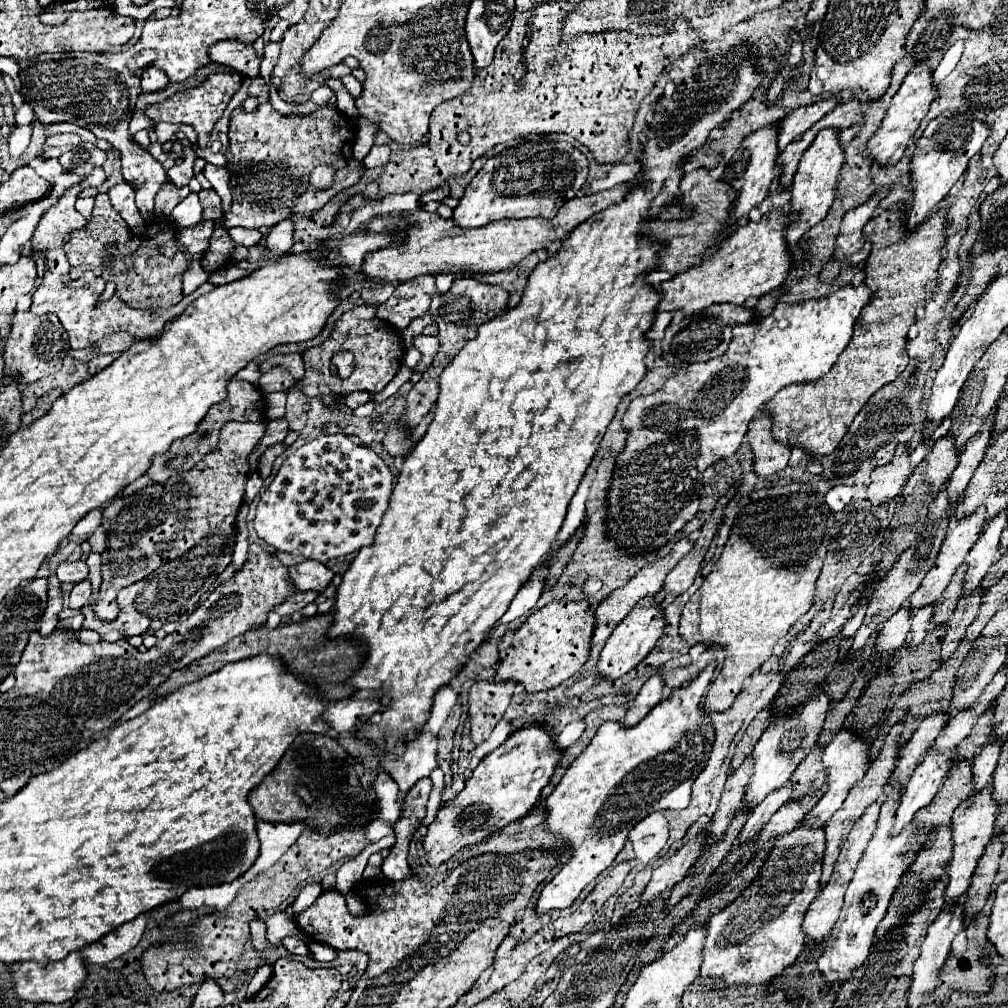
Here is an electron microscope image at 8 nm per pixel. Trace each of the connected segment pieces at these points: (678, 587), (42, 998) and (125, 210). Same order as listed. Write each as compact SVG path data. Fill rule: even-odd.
M721 498L719 504L717 504L717 508L715 508L715 512L711 514L711 518L703 524L701 534L695 540L695 548L667 576L667 582L665 582L665 588L663 588L665 590L665 602L673 598L671 594L675 594L675 596L683 594L691 586L691 582L695 580L695 576L697 576L697 572L701 568L701 562L703 562L703 558L705 558L705 554L707 554L707 550L711 546L711 540L717 534L717 526L719 526L719 520L721 520L725 504L727 504L727 498Z
M75 950L61 962L49 962L47 966L41 966L39 962L23 962L23 964L19 964L17 972L13 972L13 976L17 978L17 996L21 1000L29 1000L29 1002L37 1002L37 1004L39 1002L61 1004L61 1002L71 1000L83 988L87 974L89 972L87 972L87 964L81 956L81 950Z
M123 182L123 184L113 186L107 194L109 194L109 198L111 198L113 208L121 214L121 218L127 222L127 226L129 226L131 230L135 230L137 234L141 234L141 230L145 228L145 222L143 222L137 206L135 206L133 186L129 186L127 182Z

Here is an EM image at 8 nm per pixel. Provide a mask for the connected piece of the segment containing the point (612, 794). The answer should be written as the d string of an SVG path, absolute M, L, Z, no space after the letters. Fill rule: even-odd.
M717 662L705 666L705 670L695 676L687 688L677 688L667 696L663 702L659 702L639 724L635 726L621 726L619 722L603 722L587 746L587 750L567 768L563 780L553 790L553 794L545 800L549 816L547 816L547 828L555 834L567 840L573 848L573 856L567 864L559 868L555 878L545 884L539 902L537 912L545 914L553 908L569 908L581 890L597 878L605 868L611 866L615 856L621 852L629 830L641 822L645 816L657 810L683 810L691 802L691 786L697 774L705 768L711 748L713 748L713 724L709 722L709 716L703 708L699 708L699 702L705 696L705 688L709 686Z

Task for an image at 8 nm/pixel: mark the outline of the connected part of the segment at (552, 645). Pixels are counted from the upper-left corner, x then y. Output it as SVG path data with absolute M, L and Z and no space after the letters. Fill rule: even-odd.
M555 600L547 604L545 608L531 614L517 632L507 632L503 636L499 644L501 660L497 664L495 680L521 682L531 694L559 686L561 682L577 674L587 662L593 630L595 614L591 612L587 600Z

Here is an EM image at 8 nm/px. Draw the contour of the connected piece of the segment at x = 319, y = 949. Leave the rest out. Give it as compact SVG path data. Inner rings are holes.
M311 942L309 952L311 952L313 960L319 960L319 962L331 962L337 956L337 952L331 946L325 946L325 944L319 944L319 942Z

